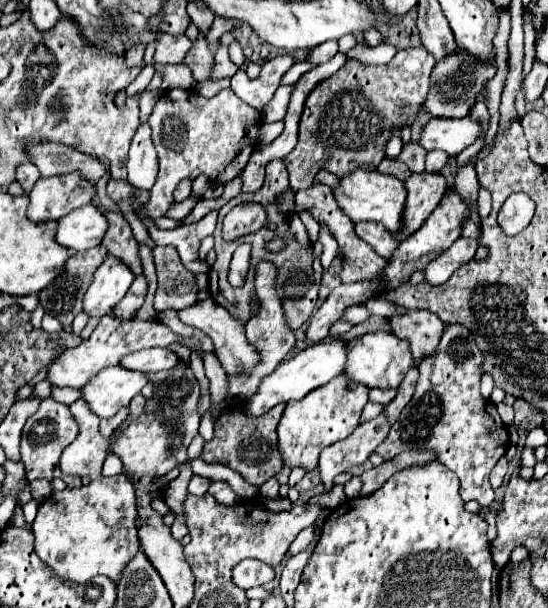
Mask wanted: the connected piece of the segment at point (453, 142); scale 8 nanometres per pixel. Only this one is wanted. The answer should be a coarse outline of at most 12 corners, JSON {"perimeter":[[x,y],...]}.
{"perimeter":[[431,117],[419,135],[427,151],[459,155],[479,123]]}

